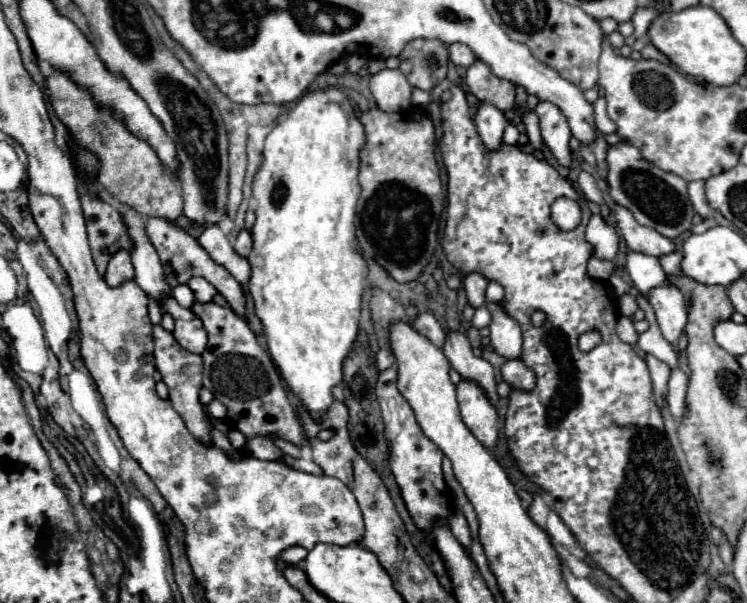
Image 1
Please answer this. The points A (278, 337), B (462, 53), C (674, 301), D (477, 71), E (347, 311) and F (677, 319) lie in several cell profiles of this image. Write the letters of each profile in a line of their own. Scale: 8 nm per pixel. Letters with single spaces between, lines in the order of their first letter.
A E
B
C F
D

